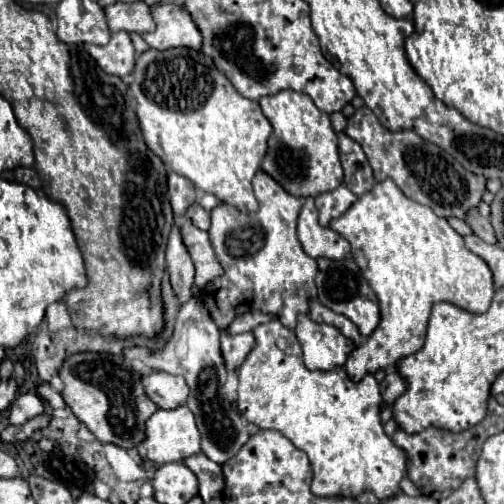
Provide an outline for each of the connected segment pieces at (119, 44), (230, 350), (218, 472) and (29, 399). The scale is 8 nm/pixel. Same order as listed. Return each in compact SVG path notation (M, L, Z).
M114 32L106 46L86 43L86 52L98 62L98 66L114 76L126 76L134 68L134 46L128 32Z
M226 328L220 330L220 350L222 350L222 358L226 362L226 368L230 372L234 372L242 366L244 358L250 354L254 342L256 342L254 332L230 334Z
M194 454L194 456L186 458L184 464L196 474L196 478L200 482L200 496L204 502L210 502L214 496L222 494L224 474L216 462L212 462L210 458L204 458L204 454Z
M20 394L12 406L10 406L10 416L8 416L8 422L14 424L14 426L20 426L36 416L40 416L44 412L44 404L42 404L42 398L38 394Z

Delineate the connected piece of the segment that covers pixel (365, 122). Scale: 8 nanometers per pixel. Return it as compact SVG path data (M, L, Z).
M366 106L358 108L354 112L354 116L348 118L346 134L362 146L362 150L374 170L376 182L392 178L410 200L430 206L434 210L434 214L438 214L440 218L454 216L454 218L464 220L468 210L472 210L480 204L482 194L486 190L484 176L476 176L476 174L464 170L464 166L460 166L460 162L456 162L456 158L452 158L448 152L444 152L436 144L420 140L414 132L386 130L384 126L380 126L380 122L372 114L372 110L368 110Z

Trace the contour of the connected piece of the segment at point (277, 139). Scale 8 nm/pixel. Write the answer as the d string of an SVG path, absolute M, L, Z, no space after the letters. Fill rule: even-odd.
M282 90L274 96L260 98L264 116L270 120L274 132L268 140L268 152L262 170L278 180L286 192L294 196L318 196L342 184L342 166L338 152L338 138L332 130L330 116L316 108L312 98L302 92Z

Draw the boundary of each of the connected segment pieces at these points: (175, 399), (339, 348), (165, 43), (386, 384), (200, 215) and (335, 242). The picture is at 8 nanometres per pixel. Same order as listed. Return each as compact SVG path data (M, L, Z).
M152 372L150 376L142 378L142 382L148 398L158 408L164 410L174 410L176 406L184 406L190 396L190 388L186 380L180 376L172 376L166 372Z
M308 314L298 316L296 336L298 336L300 346L304 350L304 364L310 370L334 370L336 366L344 366L348 360L348 354L354 350L352 340L344 338L344 334L340 334L340 330L336 330L336 326L316 324L308 318Z
M156 4L152 6L152 16L156 22L156 30L152 34L142 34L150 48L202 48L202 34L182 4Z
M390 370L380 384L380 392L382 392L382 398L386 404L392 404L404 390L406 390L406 384L398 370Z
M192 204L188 208L188 216L190 220L200 228L200 230L208 230L210 228L210 212L206 212L200 204Z
M306 198L306 204L302 206L298 218L298 240L304 252L312 258L324 256L330 260L340 260L350 254L350 244L342 234L318 224L318 210L314 206L314 198Z

